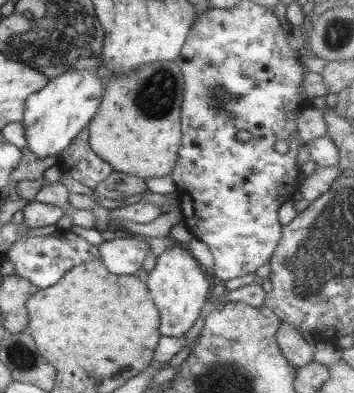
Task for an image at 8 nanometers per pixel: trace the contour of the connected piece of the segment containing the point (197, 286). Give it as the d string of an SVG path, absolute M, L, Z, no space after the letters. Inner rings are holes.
M179 243L167 247L157 259L145 283L159 310L159 333L165 337L179 337L188 332L198 320L200 309L207 302L210 292L210 279L197 259L188 253L187 247Z

